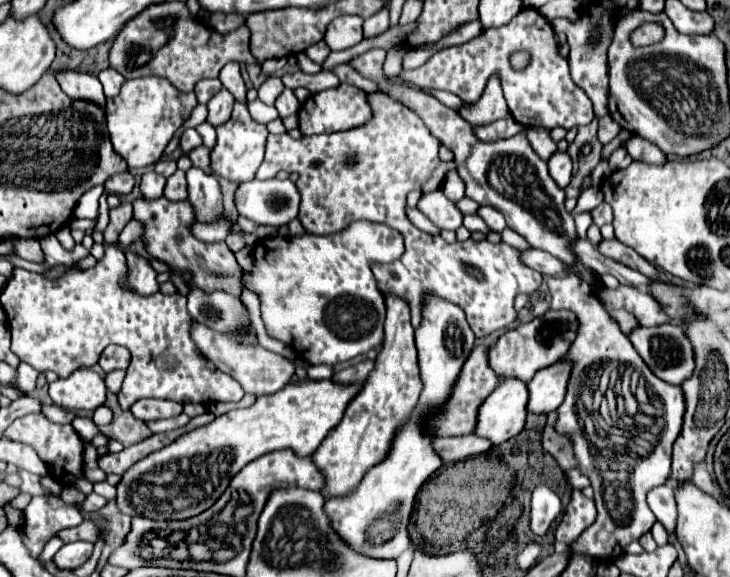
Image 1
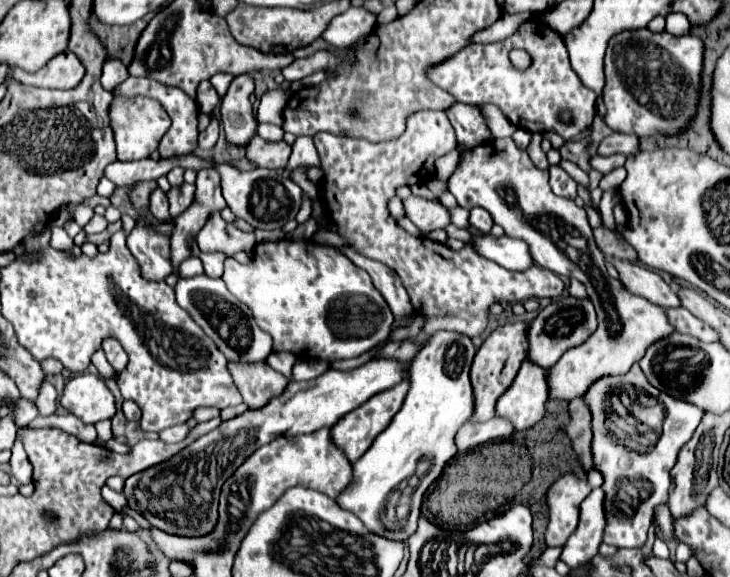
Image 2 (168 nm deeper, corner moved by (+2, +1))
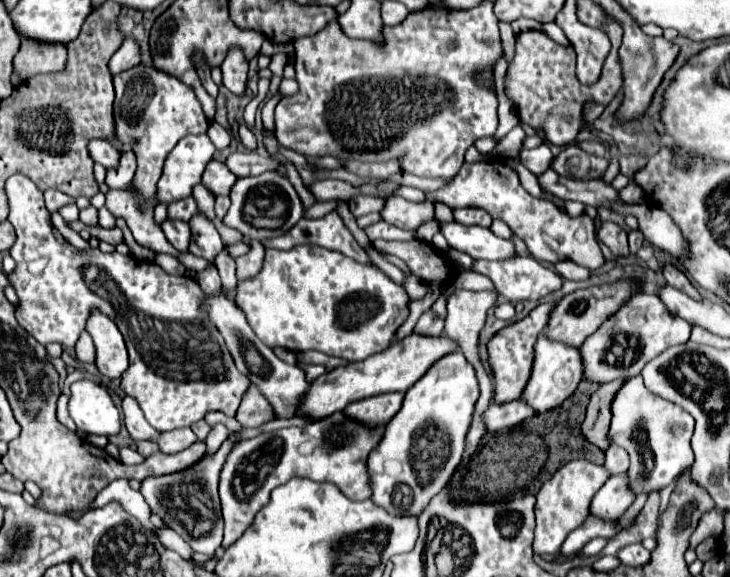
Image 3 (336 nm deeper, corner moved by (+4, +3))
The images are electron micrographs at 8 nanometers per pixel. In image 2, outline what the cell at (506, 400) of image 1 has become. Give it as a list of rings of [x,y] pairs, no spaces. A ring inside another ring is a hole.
[[[524,361],[510,389],[498,399],[496,413],[512,421],[516,431],[536,425],[546,415],[546,403],[550,399],[548,369],[534,361]]]

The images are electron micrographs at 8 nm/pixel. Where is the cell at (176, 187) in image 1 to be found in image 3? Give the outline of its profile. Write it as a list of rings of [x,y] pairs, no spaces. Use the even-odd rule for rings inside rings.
[[[190,195],[186,199],[180,199],[180,201],[172,201],[168,205],[168,217],[170,219],[182,219],[182,221],[188,221],[190,215],[194,215],[196,211],[196,199]]]

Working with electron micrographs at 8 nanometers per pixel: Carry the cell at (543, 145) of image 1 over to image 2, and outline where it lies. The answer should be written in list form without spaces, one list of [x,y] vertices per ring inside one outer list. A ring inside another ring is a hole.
[[[560,161],[560,167],[566,169],[566,173],[570,173],[570,177],[572,177],[574,181],[578,181],[582,187],[588,189],[588,185],[590,185],[588,175],[586,175],[578,165],[574,165],[574,163],[570,163],[570,161]]]

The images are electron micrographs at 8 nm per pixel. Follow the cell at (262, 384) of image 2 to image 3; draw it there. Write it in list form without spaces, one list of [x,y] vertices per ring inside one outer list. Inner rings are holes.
[[[250,385],[242,397],[242,403],[236,413],[236,421],[244,427],[260,427],[272,419],[274,411],[270,401],[260,393],[256,385]]]

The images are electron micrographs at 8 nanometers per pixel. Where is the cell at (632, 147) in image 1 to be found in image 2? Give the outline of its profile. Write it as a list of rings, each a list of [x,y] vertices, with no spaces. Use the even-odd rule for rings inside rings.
[[[614,133],[610,137],[606,137],[600,143],[600,155],[614,155],[614,153],[622,153],[622,155],[632,155],[638,151],[638,137],[636,135],[624,135],[624,133]]]

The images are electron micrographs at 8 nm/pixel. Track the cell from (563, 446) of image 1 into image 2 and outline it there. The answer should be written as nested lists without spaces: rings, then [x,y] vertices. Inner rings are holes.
[[[578,397],[574,401],[570,401],[570,423],[566,427],[568,437],[572,439],[572,447],[574,451],[580,455],[582,467],[586,471],[590,471],[594,467],[592,461],[592,413],[584,401],[584,397]]]

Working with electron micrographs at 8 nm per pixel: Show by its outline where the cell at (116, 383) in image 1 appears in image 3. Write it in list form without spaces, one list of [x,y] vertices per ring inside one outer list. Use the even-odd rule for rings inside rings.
[[[82,331],[74,351],[76,351],[76,359],[82,361],[82,363],[92,365],[96,361],[96,347],[94,347],[94,343],[90,339],[90,333],[86,333],[86,331]]]

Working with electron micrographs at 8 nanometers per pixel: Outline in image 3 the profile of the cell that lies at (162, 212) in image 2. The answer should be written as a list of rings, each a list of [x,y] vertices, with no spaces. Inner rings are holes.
[[[164,219],[162,221],[162,231],[166,235],[166,239],[178,249],[184,251],[188,249],[188,239],[190,239],[190,227],[188,223],[180,221],[180,219]]]

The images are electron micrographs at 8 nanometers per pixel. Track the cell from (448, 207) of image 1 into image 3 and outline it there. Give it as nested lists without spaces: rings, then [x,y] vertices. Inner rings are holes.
[[[390,197],[382,209],[382,219],[400,229],[416,231],[422,223],[434,219],[434,205],[428,201],[412,203],[402,197]]]

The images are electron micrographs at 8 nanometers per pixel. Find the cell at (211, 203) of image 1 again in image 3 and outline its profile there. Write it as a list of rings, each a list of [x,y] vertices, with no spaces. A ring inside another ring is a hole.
[[[222,249],[216,259],[214,259],[218,271],[220,271],[220,277],[222,277],[222,285],[228,289],[226,297],[232,299],[232,289],[234,289],[234,283],[236,283],[236,263],[234,259],[228,255],[226,249]]]

